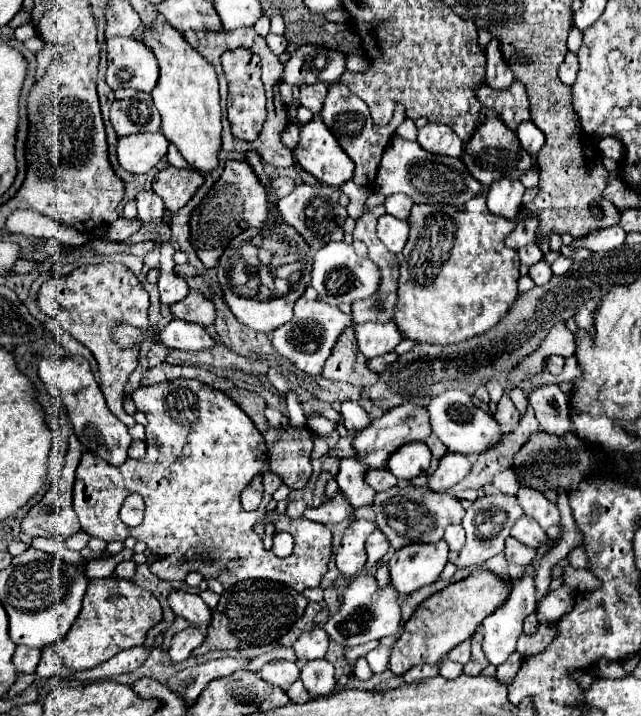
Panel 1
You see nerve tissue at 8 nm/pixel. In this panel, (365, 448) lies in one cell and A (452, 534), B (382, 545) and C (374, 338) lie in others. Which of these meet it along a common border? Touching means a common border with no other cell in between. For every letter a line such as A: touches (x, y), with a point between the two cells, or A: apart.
A: apart
B: apart
C: apart

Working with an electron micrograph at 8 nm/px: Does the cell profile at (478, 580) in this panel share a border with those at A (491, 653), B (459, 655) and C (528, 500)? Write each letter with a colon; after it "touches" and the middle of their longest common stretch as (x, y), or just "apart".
A: touches (500, 605)
B: touches (455, 646)
C: apart

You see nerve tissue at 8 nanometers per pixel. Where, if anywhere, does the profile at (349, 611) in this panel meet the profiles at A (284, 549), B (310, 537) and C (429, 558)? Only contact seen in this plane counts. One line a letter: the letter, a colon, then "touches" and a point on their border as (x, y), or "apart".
A: apart
B: apart
C: touches (395, 589)

